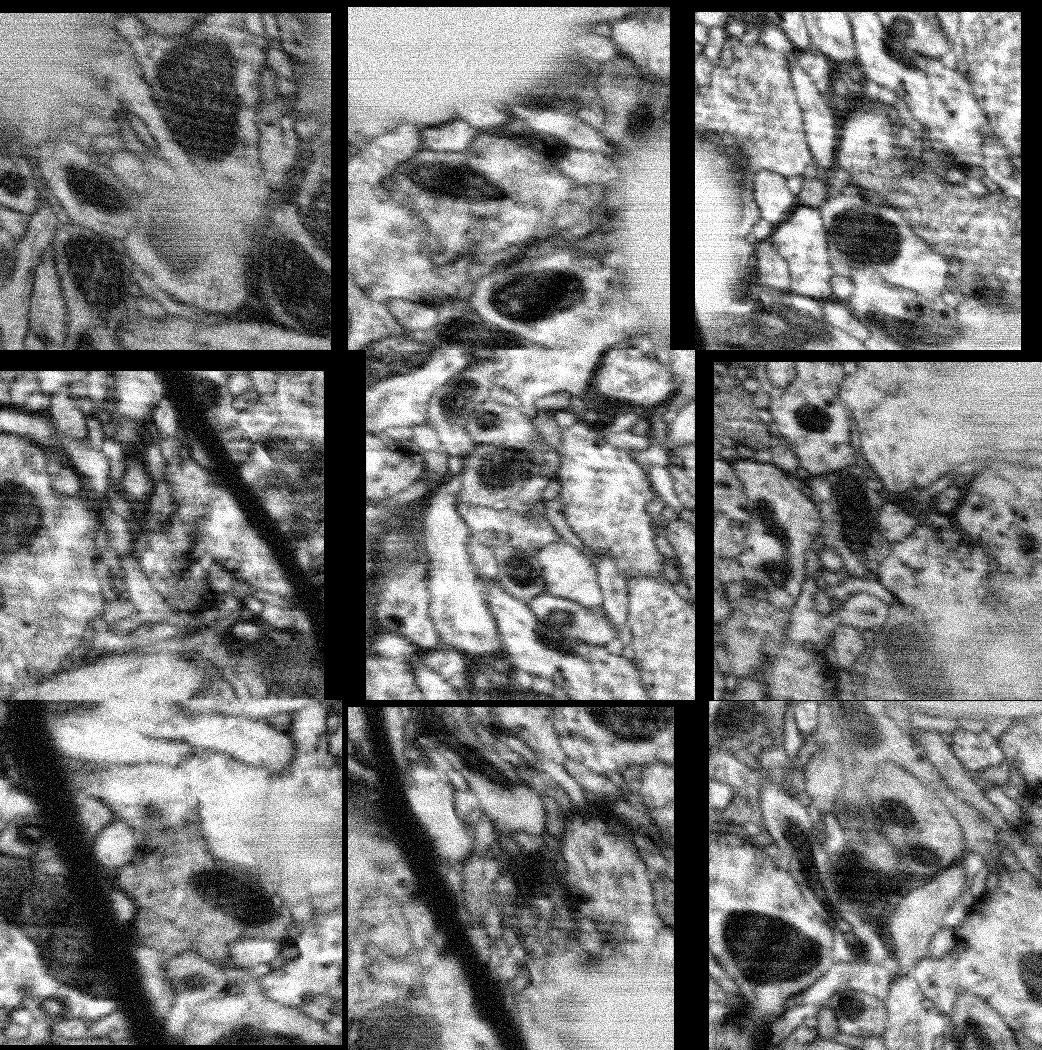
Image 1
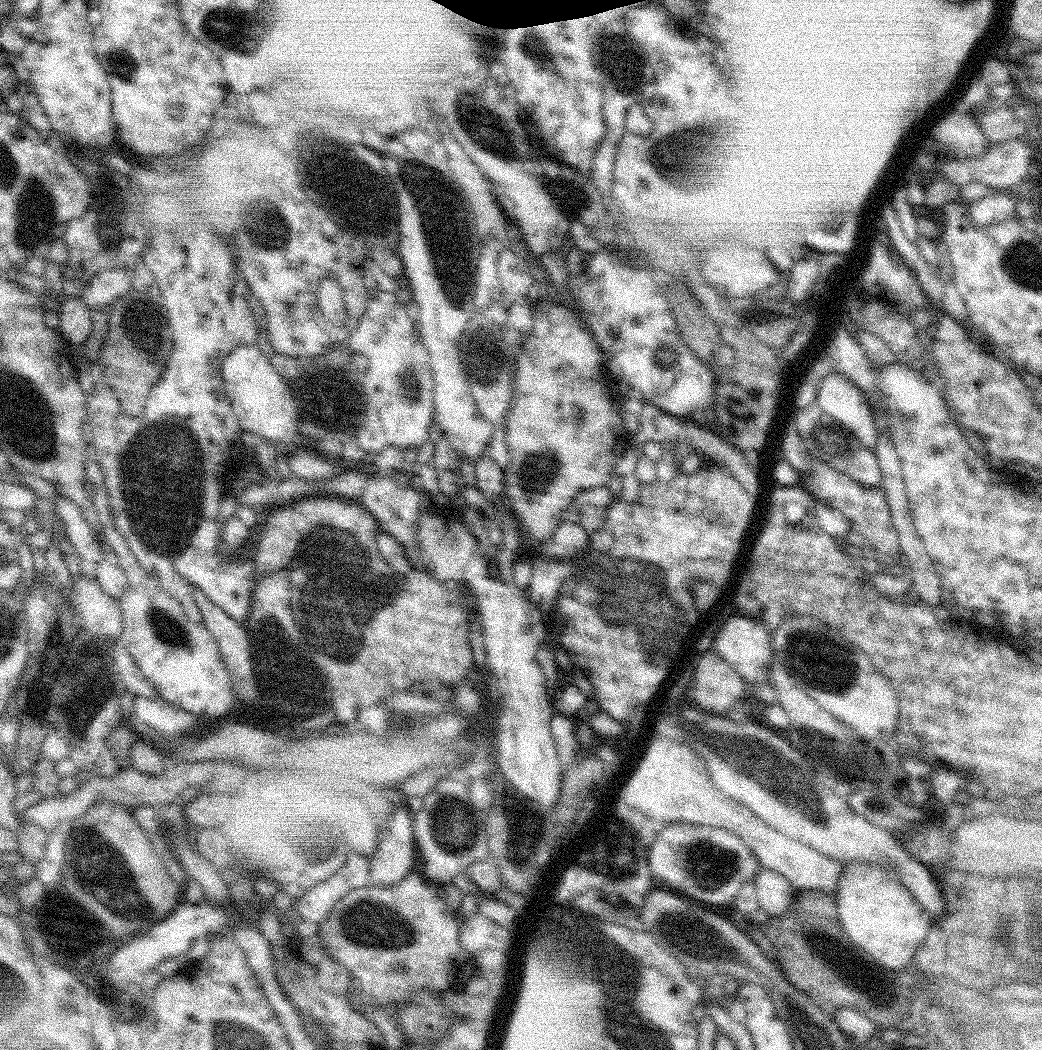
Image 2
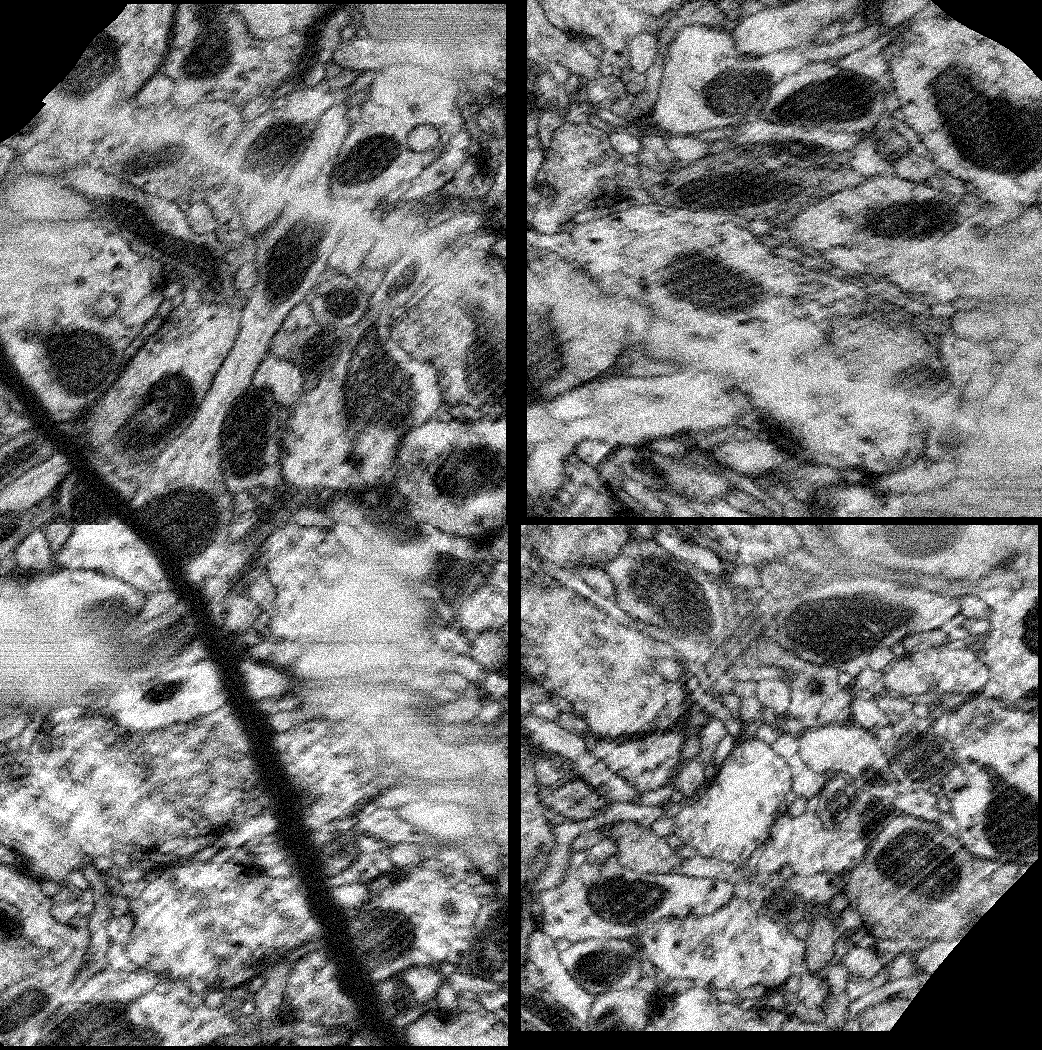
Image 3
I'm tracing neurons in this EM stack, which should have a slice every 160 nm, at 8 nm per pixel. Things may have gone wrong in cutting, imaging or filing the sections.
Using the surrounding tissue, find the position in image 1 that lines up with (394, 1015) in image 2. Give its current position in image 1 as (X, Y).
(462, 265)

